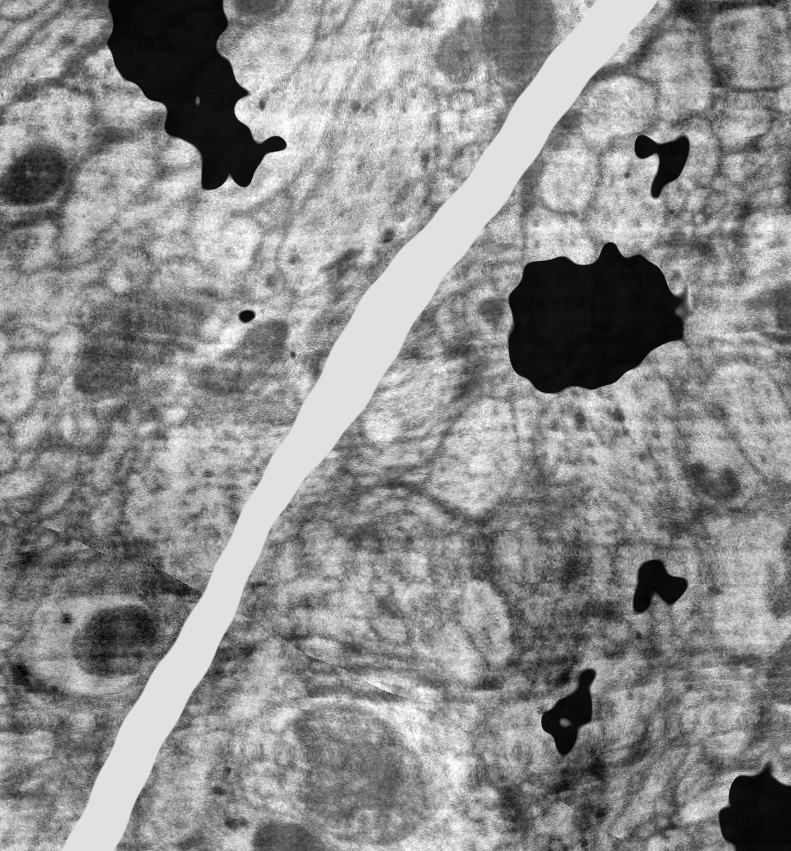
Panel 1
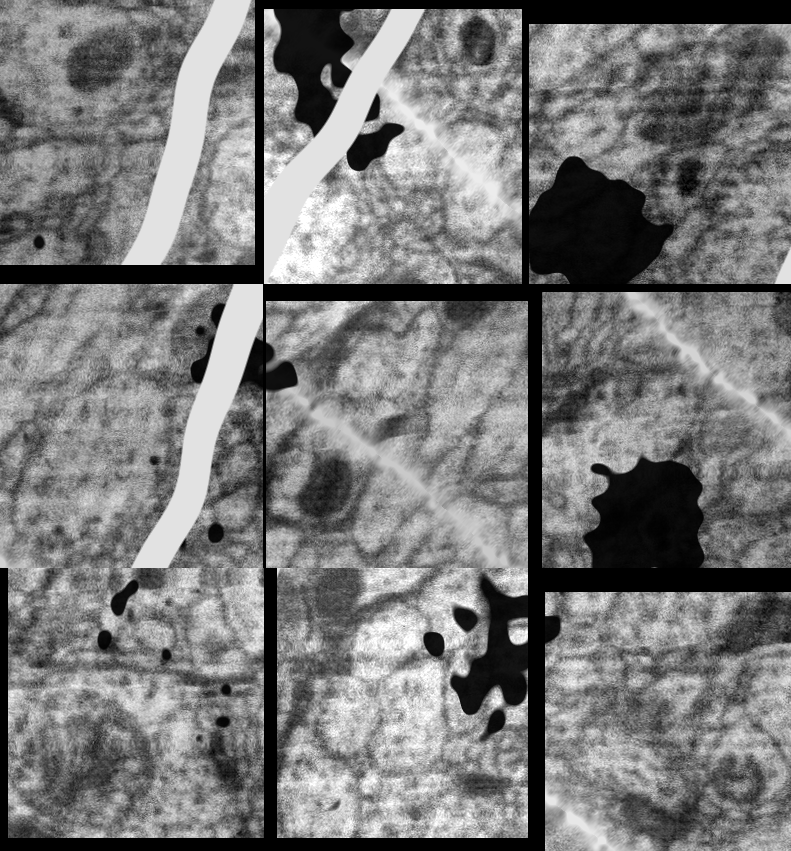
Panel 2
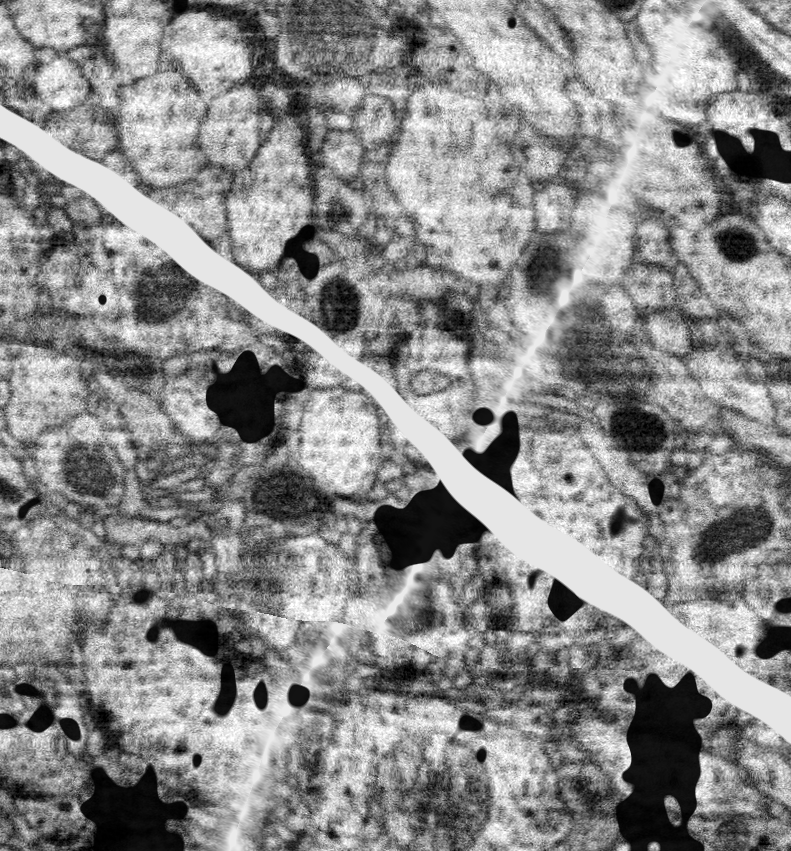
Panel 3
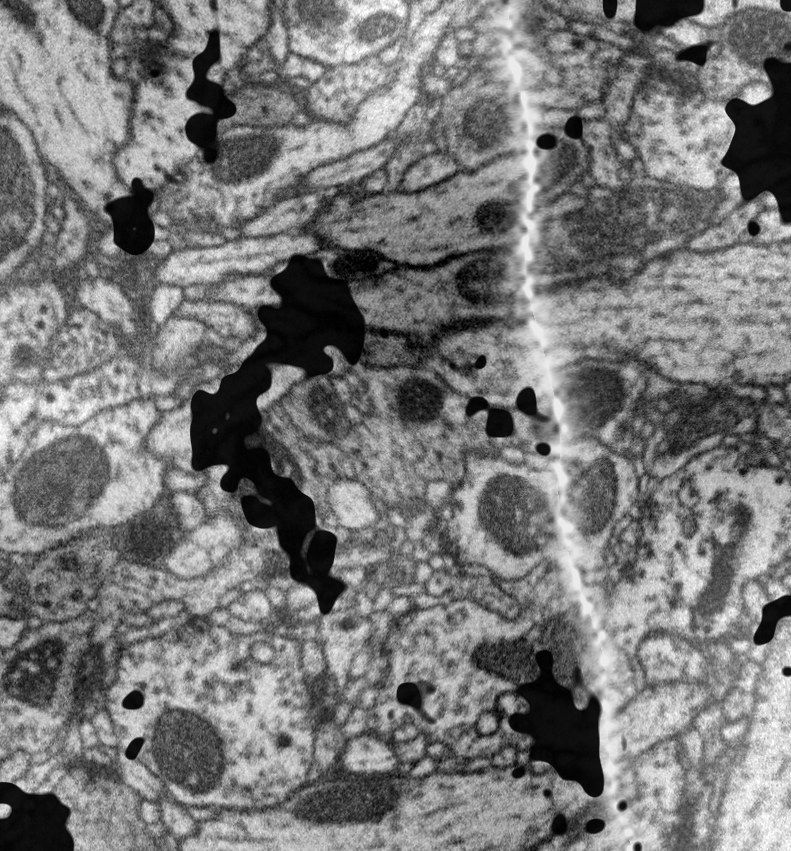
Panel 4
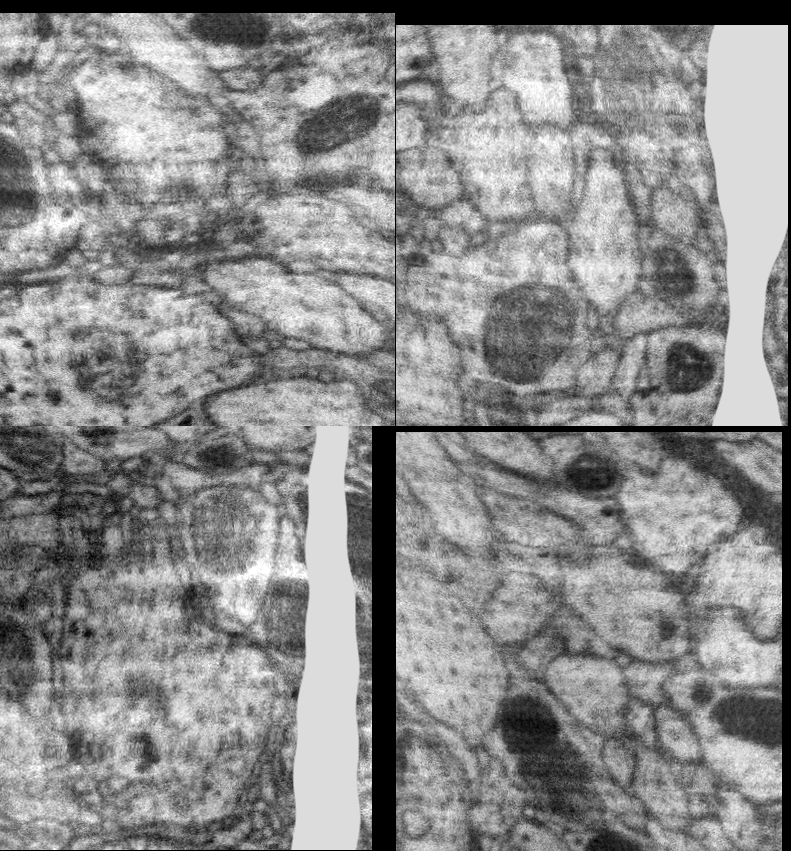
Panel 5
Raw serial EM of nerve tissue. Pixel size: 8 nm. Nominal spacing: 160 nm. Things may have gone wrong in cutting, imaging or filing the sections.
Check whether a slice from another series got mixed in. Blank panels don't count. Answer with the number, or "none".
4

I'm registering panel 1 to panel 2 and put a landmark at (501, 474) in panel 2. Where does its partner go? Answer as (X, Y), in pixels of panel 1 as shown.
(257, 192)

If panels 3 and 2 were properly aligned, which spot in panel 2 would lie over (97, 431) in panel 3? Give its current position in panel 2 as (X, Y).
(734, 732)

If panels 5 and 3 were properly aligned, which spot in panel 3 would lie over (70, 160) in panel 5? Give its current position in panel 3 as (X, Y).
(474, 585)

